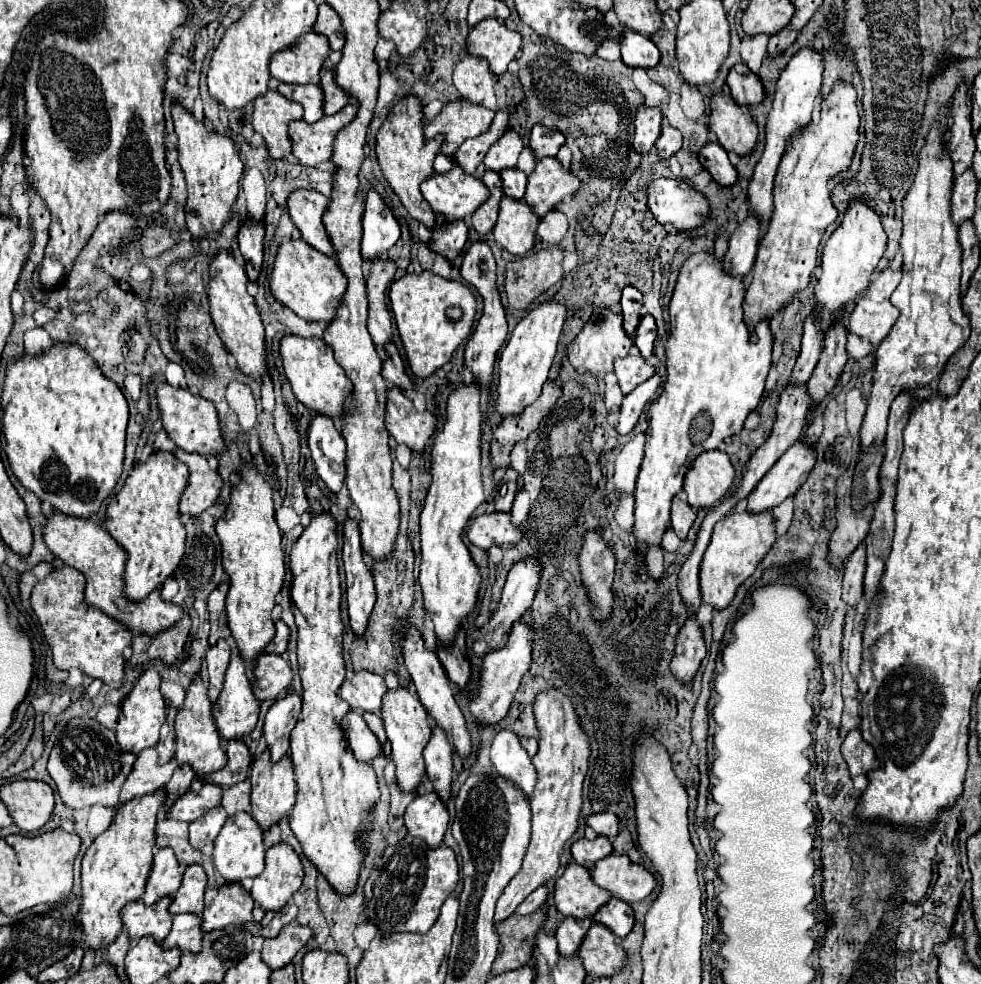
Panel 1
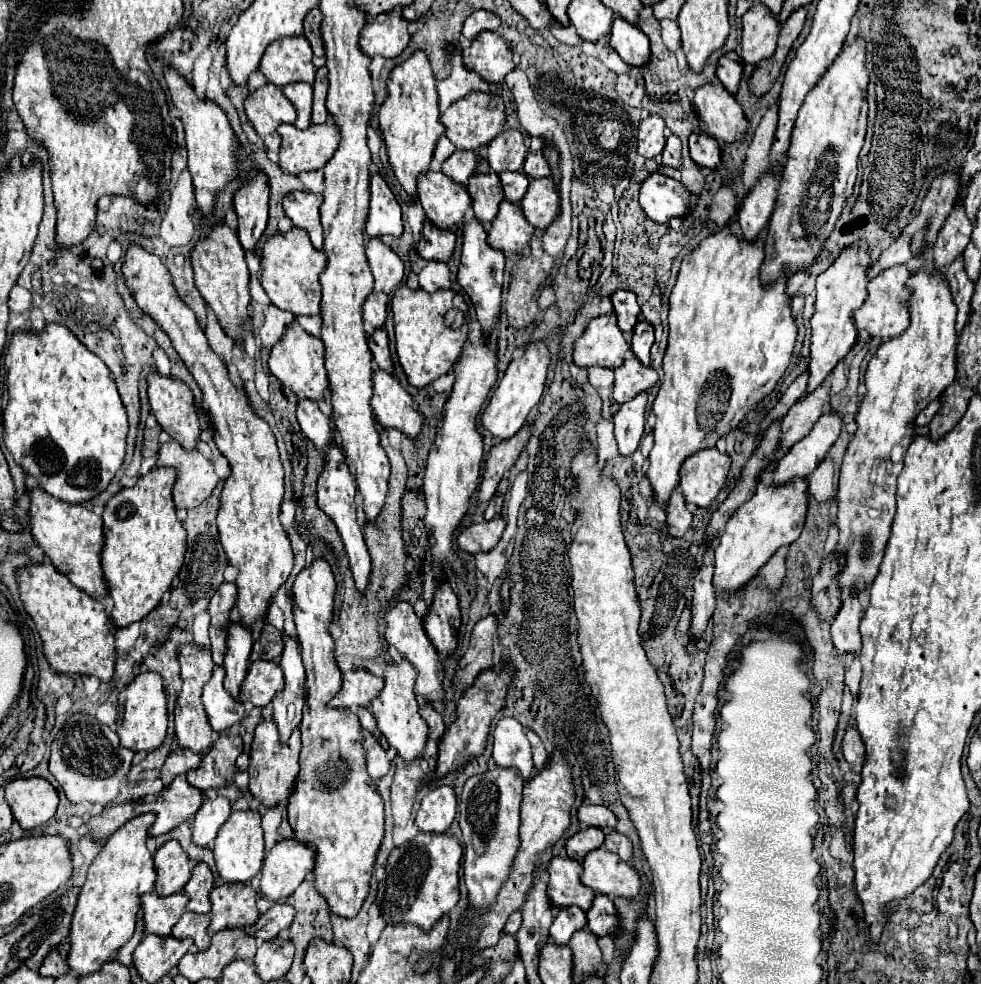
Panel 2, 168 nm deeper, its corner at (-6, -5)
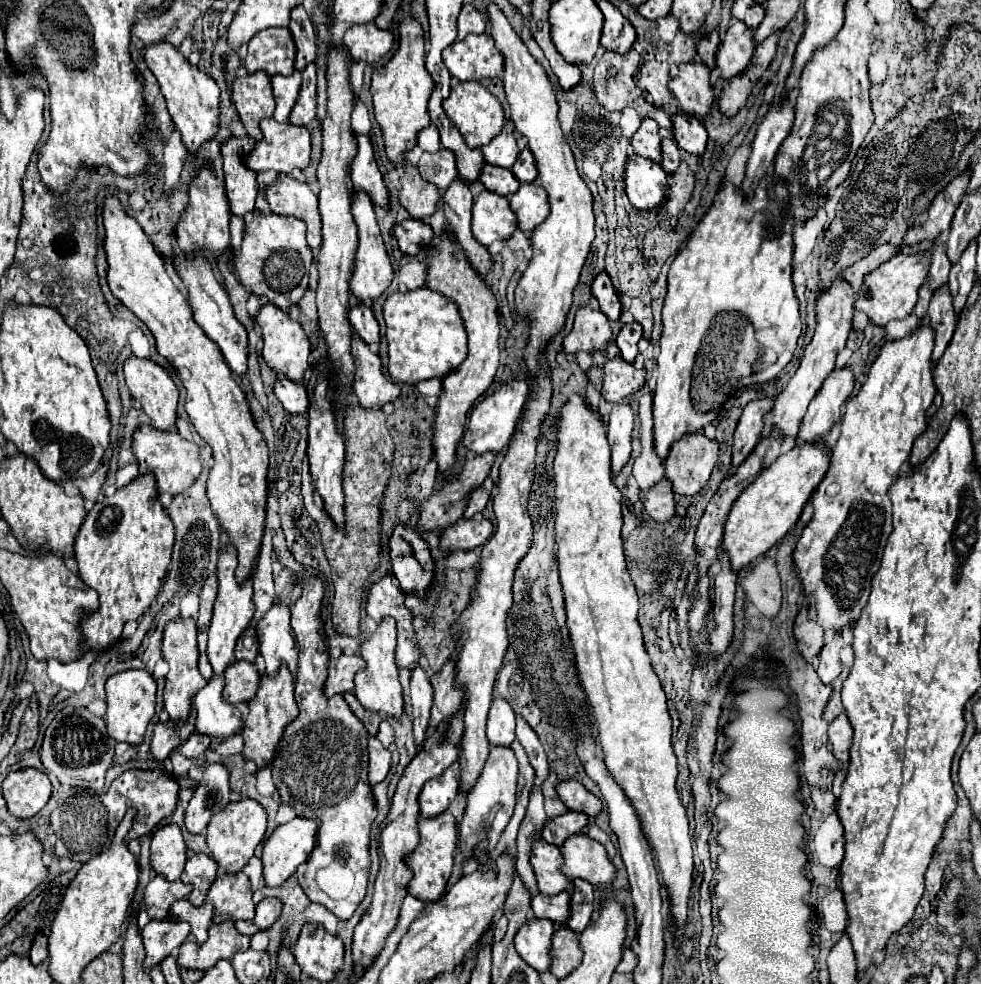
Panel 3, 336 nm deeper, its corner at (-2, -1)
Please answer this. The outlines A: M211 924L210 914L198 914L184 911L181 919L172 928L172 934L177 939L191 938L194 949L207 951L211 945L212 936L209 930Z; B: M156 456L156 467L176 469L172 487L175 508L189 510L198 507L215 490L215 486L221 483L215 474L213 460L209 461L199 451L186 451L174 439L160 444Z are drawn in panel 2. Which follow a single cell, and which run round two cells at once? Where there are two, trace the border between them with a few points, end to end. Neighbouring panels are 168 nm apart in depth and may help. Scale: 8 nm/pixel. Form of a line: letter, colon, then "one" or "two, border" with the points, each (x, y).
A: one
B: one

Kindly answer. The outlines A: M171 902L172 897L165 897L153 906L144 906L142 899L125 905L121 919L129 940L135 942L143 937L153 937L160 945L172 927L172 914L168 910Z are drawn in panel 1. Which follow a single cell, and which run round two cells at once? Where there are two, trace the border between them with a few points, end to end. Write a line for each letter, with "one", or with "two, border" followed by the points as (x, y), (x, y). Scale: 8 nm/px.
A: one

